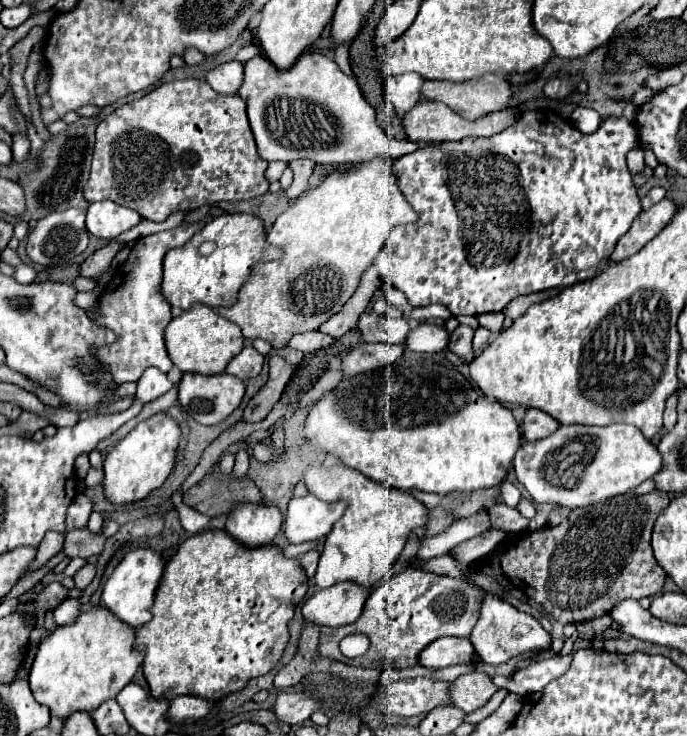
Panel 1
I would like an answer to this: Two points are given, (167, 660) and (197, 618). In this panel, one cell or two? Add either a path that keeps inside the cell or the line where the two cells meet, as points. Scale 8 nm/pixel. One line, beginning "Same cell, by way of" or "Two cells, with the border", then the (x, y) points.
Same cell, by way of (174, 653)

